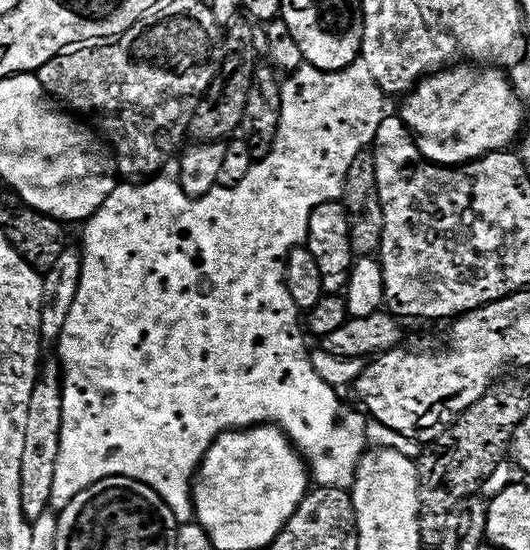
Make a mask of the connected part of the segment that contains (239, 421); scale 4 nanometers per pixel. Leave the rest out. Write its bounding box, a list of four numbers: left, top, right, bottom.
[51,60,388,524]

